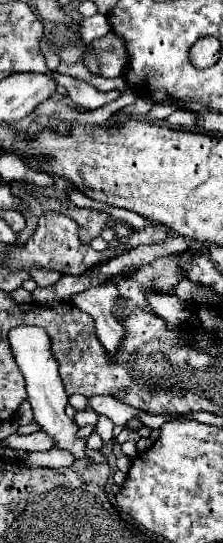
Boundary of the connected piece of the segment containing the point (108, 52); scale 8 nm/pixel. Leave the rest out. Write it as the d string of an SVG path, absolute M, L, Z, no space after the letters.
M107 33L87 47L85 67L99 77L119 77L127 65L127 49L125 43L115 37L115 33Z

